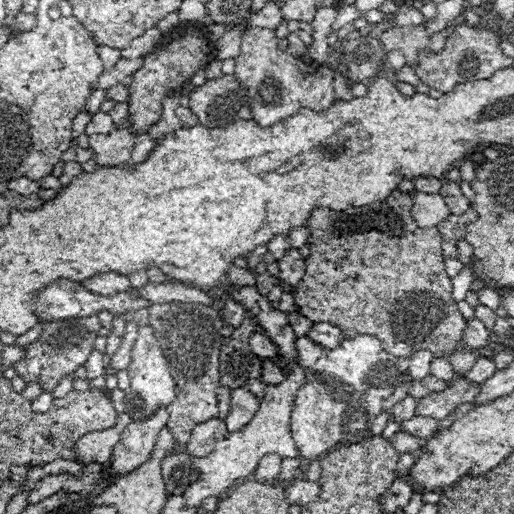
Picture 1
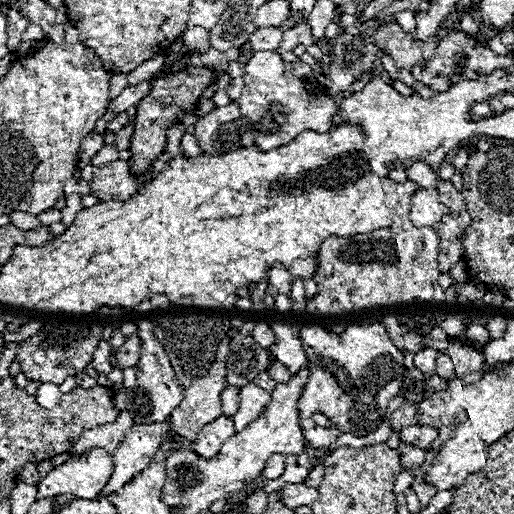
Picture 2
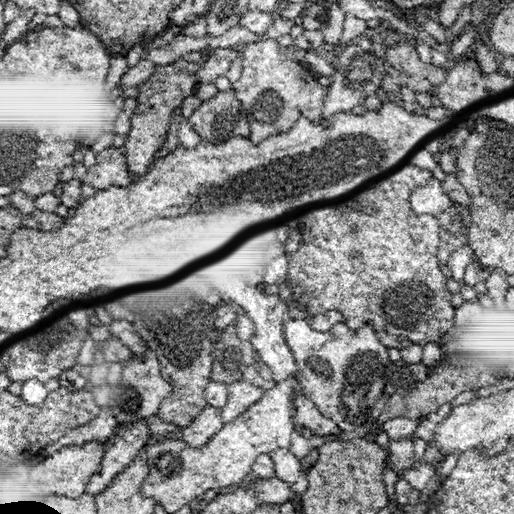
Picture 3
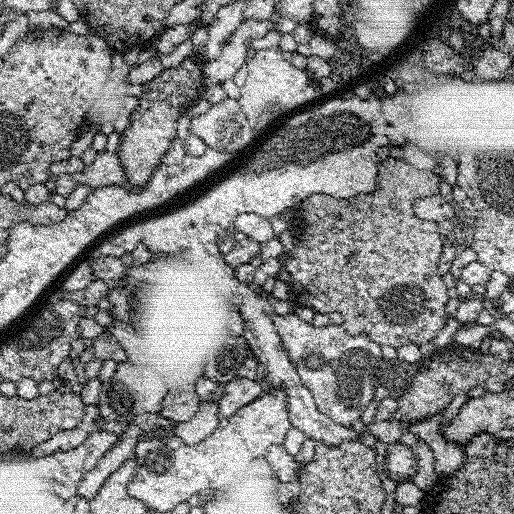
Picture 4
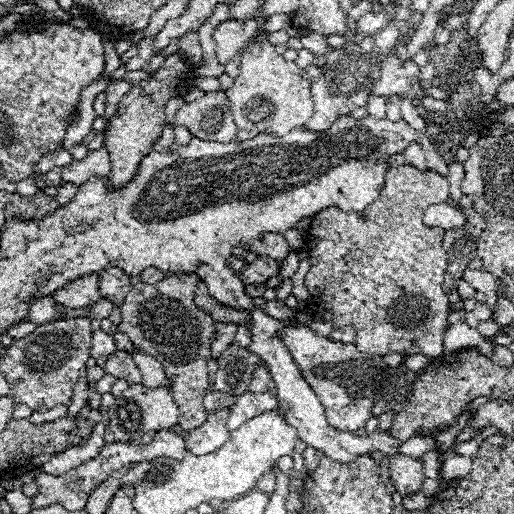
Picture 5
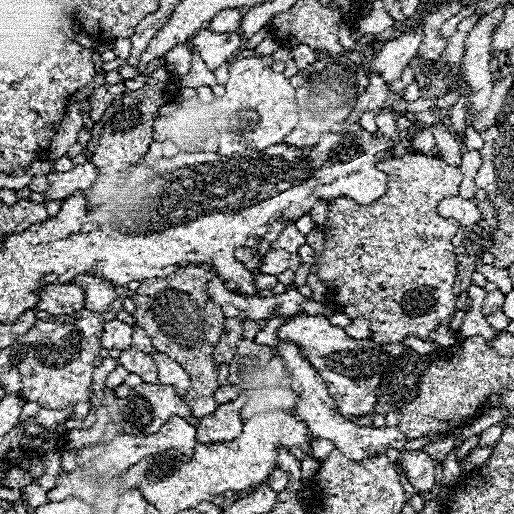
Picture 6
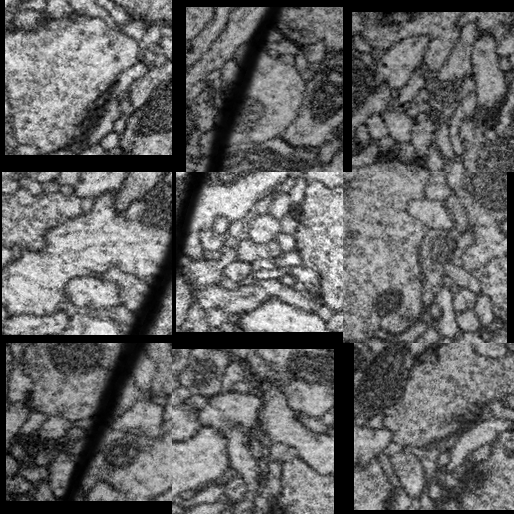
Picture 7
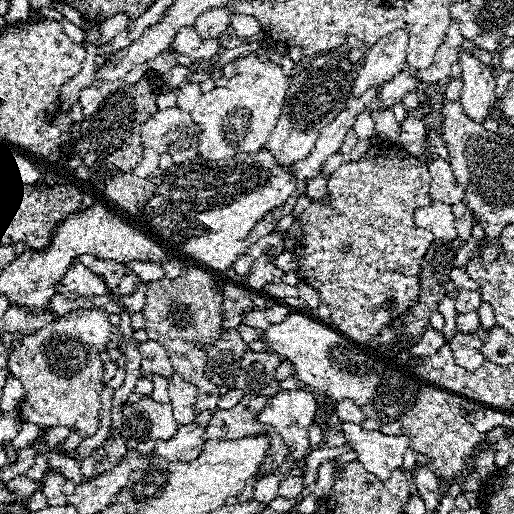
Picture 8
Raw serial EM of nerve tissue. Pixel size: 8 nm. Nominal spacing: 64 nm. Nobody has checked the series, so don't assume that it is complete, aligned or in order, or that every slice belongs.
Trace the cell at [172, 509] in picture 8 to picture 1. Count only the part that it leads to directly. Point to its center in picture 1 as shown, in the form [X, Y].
[237, 455]

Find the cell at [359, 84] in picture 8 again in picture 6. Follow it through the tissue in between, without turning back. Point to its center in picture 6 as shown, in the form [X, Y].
[392, 59]

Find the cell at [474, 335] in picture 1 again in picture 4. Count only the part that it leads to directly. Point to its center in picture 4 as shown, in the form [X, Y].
[467, 313]

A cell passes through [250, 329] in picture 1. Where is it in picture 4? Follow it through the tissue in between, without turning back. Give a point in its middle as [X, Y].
[227, 354]

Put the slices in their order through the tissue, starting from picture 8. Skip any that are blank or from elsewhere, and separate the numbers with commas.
8, 7, 6, 5, 4, 3, 2, 1

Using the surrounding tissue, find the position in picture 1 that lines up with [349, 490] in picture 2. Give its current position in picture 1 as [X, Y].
[342, 489]

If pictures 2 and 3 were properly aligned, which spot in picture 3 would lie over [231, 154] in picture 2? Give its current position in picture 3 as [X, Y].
[232, 142]

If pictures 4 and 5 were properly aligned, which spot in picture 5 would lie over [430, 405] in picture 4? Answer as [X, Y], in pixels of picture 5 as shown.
[436, 412]

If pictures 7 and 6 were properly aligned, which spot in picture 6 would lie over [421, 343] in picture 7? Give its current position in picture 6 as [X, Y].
[433, 344]

